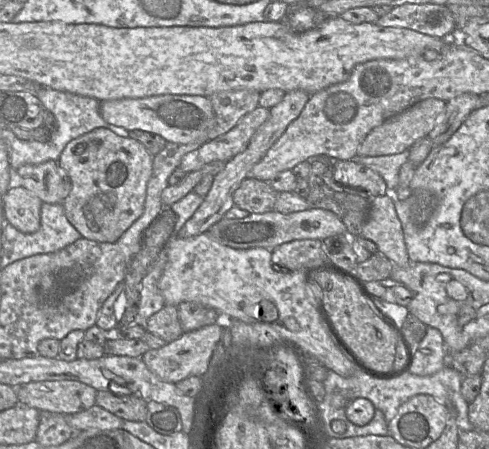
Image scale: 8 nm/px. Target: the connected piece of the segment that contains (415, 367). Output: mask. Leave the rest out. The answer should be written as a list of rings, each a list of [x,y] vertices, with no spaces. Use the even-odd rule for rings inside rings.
[[[428,326],[426,335],[415,352],[409,372],[429,376],[446,365],[446,346],[441,332]]]

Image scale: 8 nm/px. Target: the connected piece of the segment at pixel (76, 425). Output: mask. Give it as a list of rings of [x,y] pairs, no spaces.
[[[94,404],[92,407],[73,414],[64,415],[65,421],[75,431],[88,429],[121,429],[124,420]]]

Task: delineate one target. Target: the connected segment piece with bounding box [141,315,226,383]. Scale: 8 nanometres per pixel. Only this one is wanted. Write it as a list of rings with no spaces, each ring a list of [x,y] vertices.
[[[218,315],[216,323],[191,332],[183,332],[178,339],[161,348],[149,349],[141,359],[152,373],[168,383],[177,383],[190,376],[202,377],[208,370],[214,348],[221,338],[225,319]]]

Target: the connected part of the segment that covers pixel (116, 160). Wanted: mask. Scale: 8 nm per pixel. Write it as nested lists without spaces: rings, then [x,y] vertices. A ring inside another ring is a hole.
[[[97,128],[71,140],[57,163],[71,182],[71,189],[62,202],[65,215],[82,237],[114,243],[143,214],[147,184],[153,171],[153,156],[138,141],[120,136],[109,128]]]

